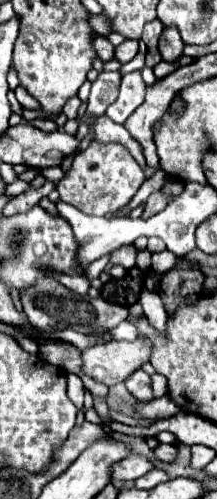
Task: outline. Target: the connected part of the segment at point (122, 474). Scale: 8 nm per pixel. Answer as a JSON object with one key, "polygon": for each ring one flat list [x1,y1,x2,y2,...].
{"polygon":[[128,455,126,459,112,465,112,483,114,481,134,481,146,475,154,465,142,455]]}

